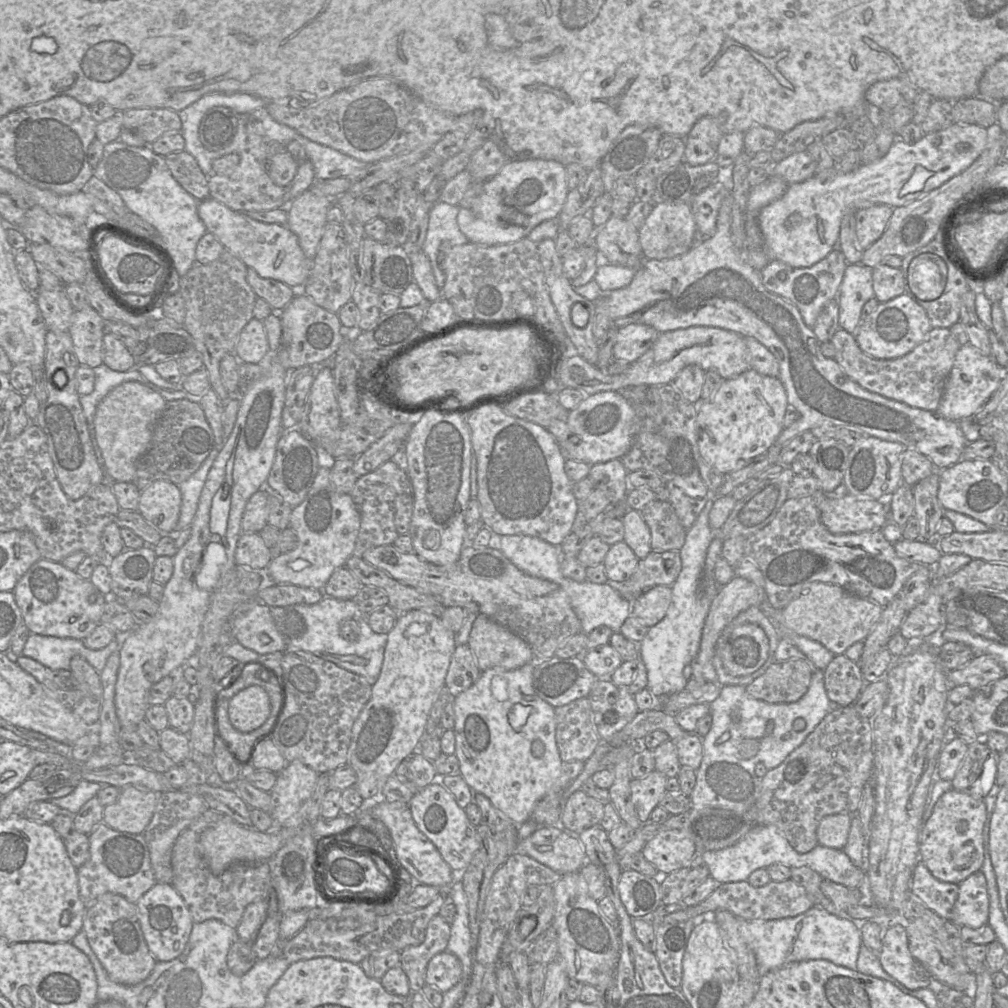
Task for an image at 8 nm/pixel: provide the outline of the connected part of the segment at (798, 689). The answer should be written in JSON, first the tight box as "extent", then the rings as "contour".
{"extent":[746,659,813,703],"contour":[[[789,659],[774,662],[764,674],[747,685],[746,692],[753,698],[767,703],[794,703],[801,699],[808,691],[813,672],[802,659]]]}

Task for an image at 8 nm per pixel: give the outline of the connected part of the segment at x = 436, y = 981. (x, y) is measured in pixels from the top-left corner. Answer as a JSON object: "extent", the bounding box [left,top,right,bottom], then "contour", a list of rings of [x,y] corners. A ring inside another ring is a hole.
{"extent":[426,951,462,993],"contour":[[[443,951],[431,958],[427,965],[426,985],[444,993],[450,990],[462,975],[462,965],[459,959],[448,951]]]}

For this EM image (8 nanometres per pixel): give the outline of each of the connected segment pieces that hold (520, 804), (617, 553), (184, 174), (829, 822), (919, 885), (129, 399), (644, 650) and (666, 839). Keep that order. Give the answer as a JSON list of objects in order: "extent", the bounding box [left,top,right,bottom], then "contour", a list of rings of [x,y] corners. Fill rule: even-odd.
[{"extent":[453,659,562,825],"contour":[[[533,659],[524,666],[514,669],[505,670],[500,667],[494,667],[481,672],[478,680],[467,690],[453,698],[453,707],[455,713],[455,755],[460,764],[460,775],[465,779],[474,793],[485,795],[492,805],[507,815],[515,824],[521,825],[530,819],[536,803],[549,793],[553,785],[561,776],[562,759],[556,743],[556,722],[555,708],[541,699],[533,688],[533,671],[537,659]]]},{"extent":[603,541,639,582],"contour":[[[624,541],[611,545],[603,561],[608,579],[617,582],[630,579],[639,560]]]},{"extent":[165,151,209,201],"contour":[[[187,151],[165,156],[166,164],[174,179],[198,201],[209,197],[208,176],[200,169],[196,159]]]},{"extent":[817,813,852,850],"contour":[[[839,813],[825,816],[817,827],[819,845],[844,850],[851,827],[852,814]]]},{"extent":[910,860,959,920],"contour":[[[920,860],[914,867],[910,891],[940,917],[950,920],[959,884],[936,879]]]},{"extent":[94,382,166,482],"contour":[[[124,382],[112,389],[98,404],[94,416],[96,440],[109,475],[116,482],[132,482],[138,460],[149,448],[155,424],[166,400],[156,391],[136,382]]]},{"extent":[638,494,722,697],"contour":[[[711,494],[694,524],[687,530],[685,543],[680,549],[682,569],[671,586],[672,599],[668,611],[660,622],[649,628],[643,640],[638,643],[638,657],[647,669],[647,688],[658,697],[667,697],[685,690],[688,680],[683,675],[683,669],[694,660],[700,649],[704,624],[715,598],[708,596],[703,590],[702,576],[708,547],[716,536],[709,526],[709,513],[718,497],[722,496]]]},{"extent":[641,829,697,875],"contour":[[[673,829],[656,834],[641,853],[660,875],[668,875],[688,866],[697,855],[697,848],[691,834]]]}]

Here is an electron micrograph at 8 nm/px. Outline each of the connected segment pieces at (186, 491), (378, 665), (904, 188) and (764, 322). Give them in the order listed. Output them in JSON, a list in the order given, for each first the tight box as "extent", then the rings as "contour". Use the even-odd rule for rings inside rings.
[{"extent":[173,448,220,532],"contour":[[[213,448],[199,469],[187,480],[178,484],[181,492],[181,509],[176,528],[173,532],[180,532],[191,525],[208,472],[220,451],[220,449]]]},{"extent":[270,596,387,685],"contour":[[[324,596],[315,604],[270,607],[270,612],[278,631],[285,640],[285,652],[308,651],[345,670],[363,676],[370,685],[378,680],[384,660],[387,634],[378,634],[371,629],[366,616],[360,615],[354,600]],[[347,619],[355,619],[359,624],[360,635],[356,641],[349,642],[340,635],[340,625]]]},{"extent":[758,122,993,268],"contour":[[[954,122],[942,130],[925,134],[914,144],[907,144],[897,138],[884,157],[870,164],[861,164],[852,172],[840,172],[836,163],[835,168],[830,171],[819,172],[800,183],[789,184],[785,194],[761,209],[758,215],[758,224],[769,258],[782,261],[793,268],[811,267],[838,247],[844,215],[877,204],[901,207],[925,196],[967,169],[986,148],[992,132],[993,130],[979,125]]]},{"extent":[594,192,968,470],"contour":[[[728,192],[727,196],[722,201],[721,207],[719,209],[718,217],[717,217],[716,230],[711,237],[701,238],[701,240],[696,241],[696,243],[690,248],[689,251],[671,259],[662,259],[662,260],[644,259],[642,265],[639,268],[637,268],[637,271],[629,285],[620,289],[613,290],[613,291],[604,291],[603,296],[601,296],[599,299],[594,301],[596,304],[596,314],[597,313],[607,314],[612,320],[613,326],[616,326],[619,328],[628,324],[632,324],[632,323],[646,324],[646,325],[650,325],[654,327],[658,332],[661,333],[661,332],[673,331],[673,330],[681,329],[681,328],[688,328],[691,326],[709,326],[709,327],[718,327],[728,331],[732,331],[745,338],[754,338],[760,343],[762,343],[776,357],[779,363],[778,378],[780,379],[780,381],[782,382],[786,390],[788,404],[795,407],[795,409],[798,412],[798,418],[794,421],[794,423],[791,426],[784,428],[784,430],[781,432],[777,440],[774,442],[774,445],[779,445],[779,446],[782,446],[783,448],[791,439],[793,439],[795,436],[797,436],[798,434],[804,431],[807,431],[807,430],[810,431],[814,427],[820,426],[822,424],[833,424],[837,427],[845,427],[850,430],[860,432],[863,436],[872,436],[872,437],[876,437],[885,441],[899,442],[902,445],[904,445],[906,448],[916,450],[920,452],[921,454],[927,456],[932,461],[933,465],[935,466],[937,470],[942,470],[944,468],[947,468],[957,463],[960,460],[963,449],[968,444],[958,422],[945,419],[937,411],[929,411],[929,410],[911,407],[903,402],[900,402],[894,399],[889,399],[880,394],[871,392],[861,387],[855,381],[853,381],[843,371],[843,369],[839,366],[839,364],[836,362],[835,359],[827,358],[822,354],[820,349],[821,343],[817,339],[813,329],[808,327],[805,324],[798,308],[794,304],[789,302],[788,300],[784,299],[783,297],[768,291],[762,283],[760,272],[755,270],[746,261],[746,249],[742,251],[734,245],[733,239],[732,239],[732,217],[731,217],[732,208],[733,208],[733,197],[731,193]]]}]

